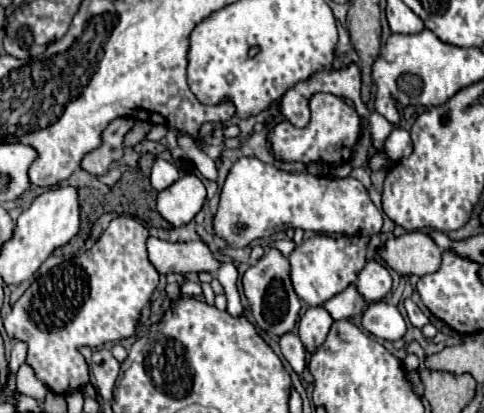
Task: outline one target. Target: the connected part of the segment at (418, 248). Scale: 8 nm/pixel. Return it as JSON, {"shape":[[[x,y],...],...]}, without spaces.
{"shape":[[[407,232],[399,238],[389,238],[377,254],[389,268],[405,276],[425,276],[439,270],[441,250],[429,238],[427,232]]]}

